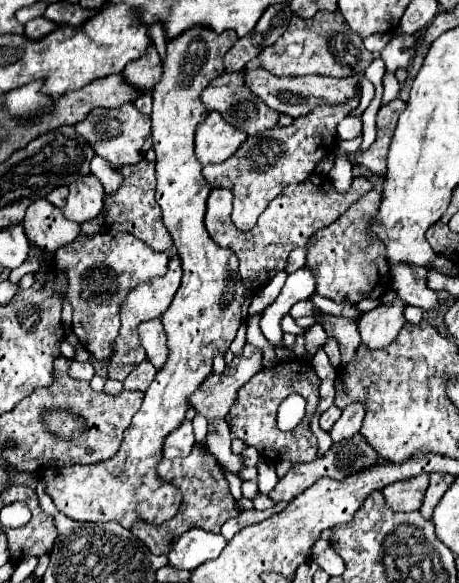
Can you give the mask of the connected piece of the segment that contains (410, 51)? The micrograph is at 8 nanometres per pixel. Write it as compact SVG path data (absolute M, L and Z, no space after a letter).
M393 35L385 49L381 51L381 59L385 61L385 71L395 73L397 69L409 69L417 55L417 37L415 35Z

